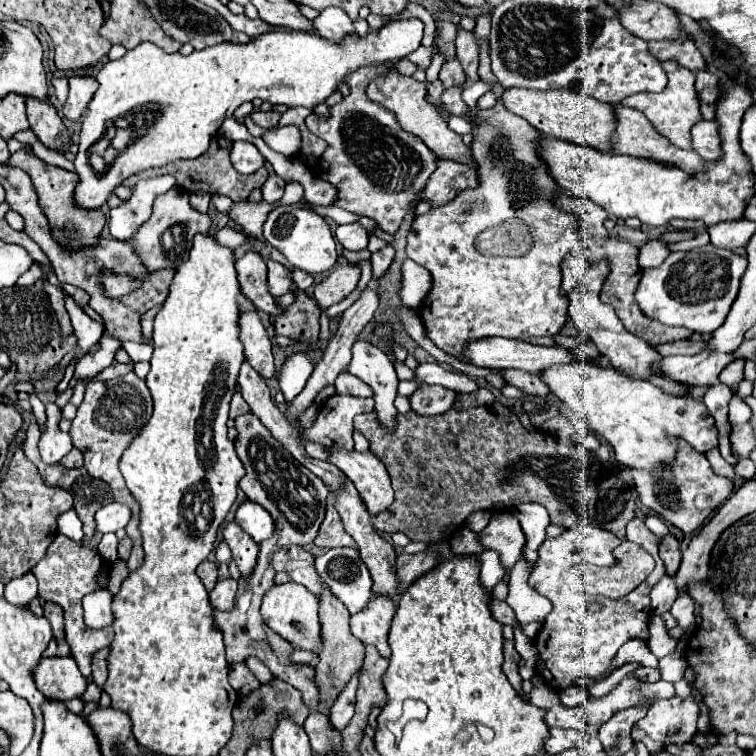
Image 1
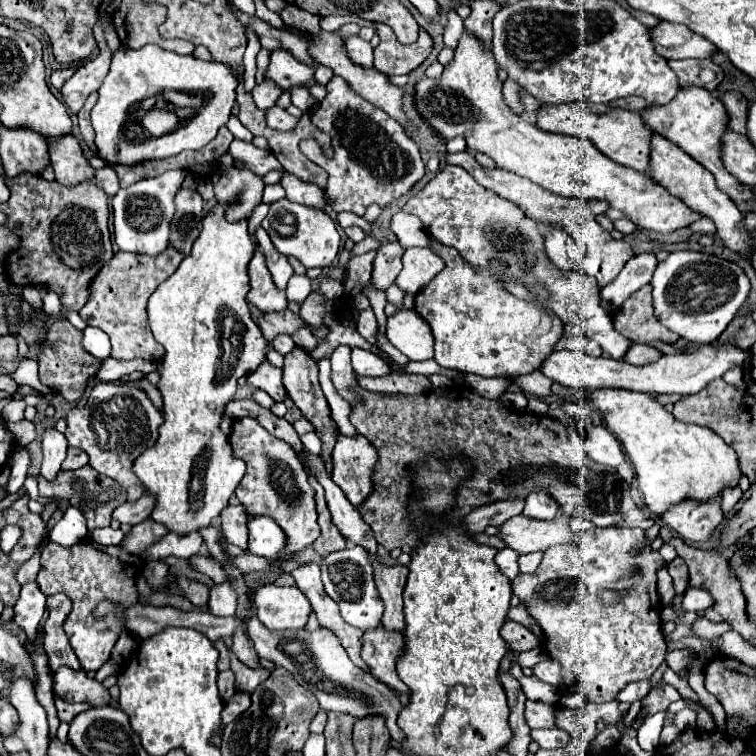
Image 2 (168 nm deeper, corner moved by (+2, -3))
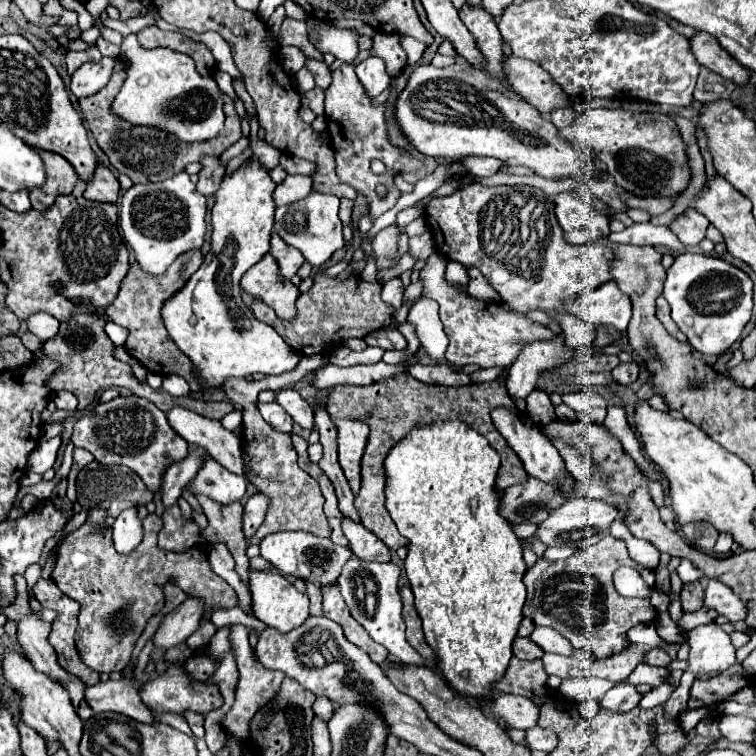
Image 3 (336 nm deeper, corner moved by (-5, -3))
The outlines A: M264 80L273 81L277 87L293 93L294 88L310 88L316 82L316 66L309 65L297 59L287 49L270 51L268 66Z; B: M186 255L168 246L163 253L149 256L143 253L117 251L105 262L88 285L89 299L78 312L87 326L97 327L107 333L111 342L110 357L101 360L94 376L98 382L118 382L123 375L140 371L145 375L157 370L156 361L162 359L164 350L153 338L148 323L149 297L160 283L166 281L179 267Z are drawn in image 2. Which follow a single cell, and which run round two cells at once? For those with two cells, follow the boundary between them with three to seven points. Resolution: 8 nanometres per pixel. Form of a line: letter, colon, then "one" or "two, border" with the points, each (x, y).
A: one
B: two, border (110, 357), (120, 360), (139, 357), (155, 362)

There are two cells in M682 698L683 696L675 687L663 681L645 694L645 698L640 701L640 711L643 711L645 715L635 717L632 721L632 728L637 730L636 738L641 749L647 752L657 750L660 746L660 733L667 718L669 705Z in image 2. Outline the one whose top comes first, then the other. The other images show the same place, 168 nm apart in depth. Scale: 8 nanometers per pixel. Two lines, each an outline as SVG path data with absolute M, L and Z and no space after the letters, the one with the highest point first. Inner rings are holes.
M661 681L658 685L652 687L649 693L645 694L645 698L640 701L640 711L643 711L645 715L643 717L635 717L632 721L632 728L638 730L647 717L651 717L659 711L667 711L671 703L682 700L682 698L683 696L679 694L675 687Z
M659 711L643 721L643 725L639 727L636 734L637 742L641 749L647 752L655 752L657 750L657 747L660 746L660 733L666 718L667 711Z

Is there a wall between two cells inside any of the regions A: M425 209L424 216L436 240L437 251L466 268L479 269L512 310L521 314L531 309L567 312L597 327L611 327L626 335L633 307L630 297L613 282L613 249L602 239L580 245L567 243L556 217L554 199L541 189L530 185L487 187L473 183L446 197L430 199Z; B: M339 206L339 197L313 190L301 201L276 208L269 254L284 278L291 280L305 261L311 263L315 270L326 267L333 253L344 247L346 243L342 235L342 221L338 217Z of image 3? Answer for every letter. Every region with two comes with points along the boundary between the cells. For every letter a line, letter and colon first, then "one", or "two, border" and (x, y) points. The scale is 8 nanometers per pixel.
A: two, border (612, 281), (583, 288), (575, 297), (567, 298), (561, 304), (565, 311)
B: two, border (274, 233), (290, 244), (305, 260)

